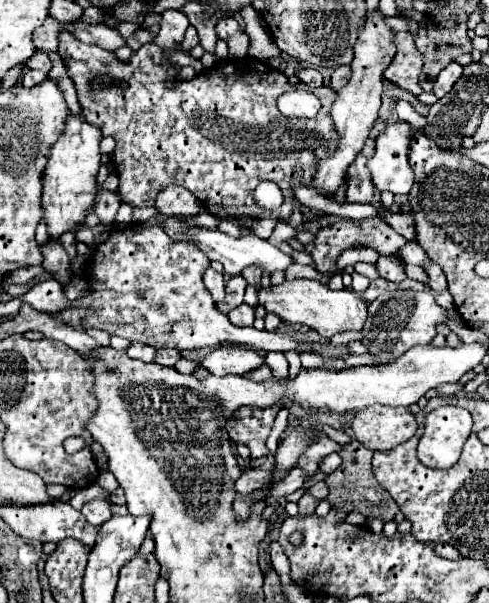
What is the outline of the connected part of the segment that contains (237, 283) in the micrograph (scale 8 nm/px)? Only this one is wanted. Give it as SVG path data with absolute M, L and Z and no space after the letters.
M242 275L232 277L232 279L228 281L228 285L226 285L226 297L224 297L224 301L218 301L218 303L216 303L218 311L224 313L224 315L228 315L234 307L242 305L242 297L244 297L246 285L248 285L248 283L246 283L246 279L244 279Z

